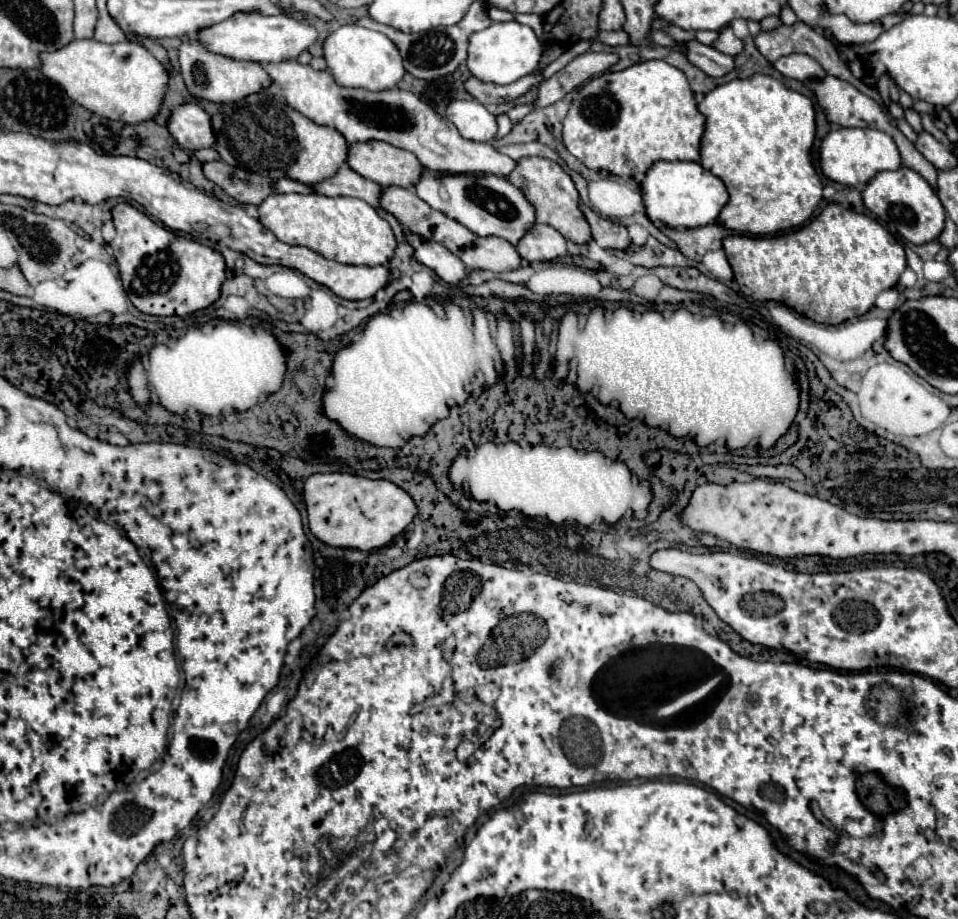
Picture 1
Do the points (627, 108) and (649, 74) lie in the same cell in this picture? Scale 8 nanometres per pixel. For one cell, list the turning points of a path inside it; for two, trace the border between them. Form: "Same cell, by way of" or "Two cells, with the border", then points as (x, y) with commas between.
Same cell, by way of (627, 105), (646, 99)

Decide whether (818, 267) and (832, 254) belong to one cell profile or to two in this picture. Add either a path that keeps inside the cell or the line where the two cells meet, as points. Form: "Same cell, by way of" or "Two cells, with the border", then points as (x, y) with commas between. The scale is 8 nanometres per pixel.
Same cell, by way of (827, 263)

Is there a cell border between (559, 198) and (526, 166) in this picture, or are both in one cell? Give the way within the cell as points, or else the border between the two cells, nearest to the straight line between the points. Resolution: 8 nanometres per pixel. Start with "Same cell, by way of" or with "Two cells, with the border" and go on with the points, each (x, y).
Same cell, by way of (543, 182)

